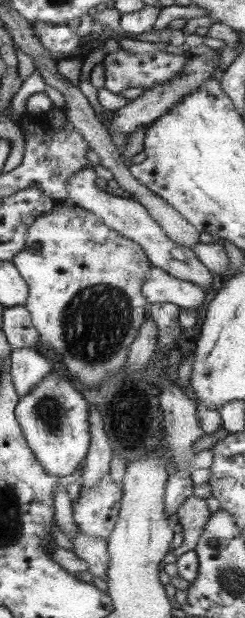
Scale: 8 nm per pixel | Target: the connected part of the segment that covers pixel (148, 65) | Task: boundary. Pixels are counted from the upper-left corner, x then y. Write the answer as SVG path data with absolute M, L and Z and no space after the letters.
M119 47L115 52L105 53L102 61L105 73L105 88L113 93L121 93L129 87L142 87L145 90L164 84L171 78L182 74L182 69L188 59L185 55L171 55L166 51L155 53L133 54Z

